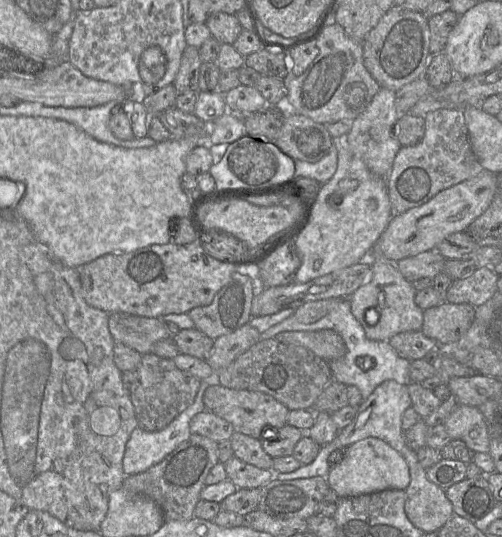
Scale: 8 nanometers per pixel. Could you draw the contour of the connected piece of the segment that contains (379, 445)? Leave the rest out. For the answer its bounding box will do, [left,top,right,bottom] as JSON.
[327,437,411,498]

